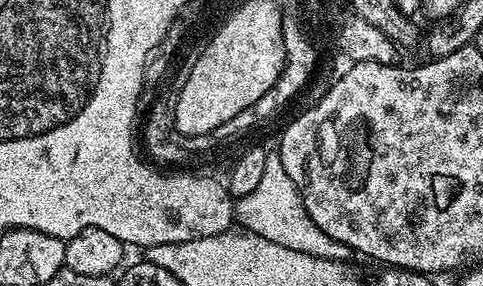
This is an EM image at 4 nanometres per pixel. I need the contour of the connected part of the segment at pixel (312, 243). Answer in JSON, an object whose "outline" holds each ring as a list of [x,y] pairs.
{"outline":[[[270,149],[267,153],[265,172],[262,173],[257,188],[246,197],[235,200],[234,219],[243,230],[258,233],[259,236],[283,245],[286,249],[295,249],[300,253],[308,253],[310,256],[323,259],[337,259],[340,262],[345,262],[353,256],[349,246],[342,245],[323,233],[306,213],[297,184],[287,176],[279,150],[276,149]]]}

